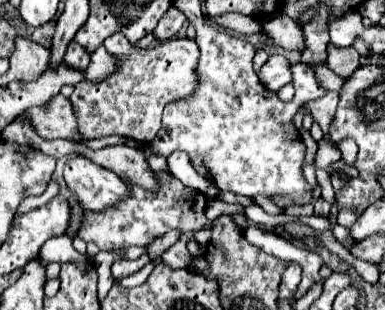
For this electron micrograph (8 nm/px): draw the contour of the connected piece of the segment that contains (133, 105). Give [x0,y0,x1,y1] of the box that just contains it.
[71,33,199,145]

